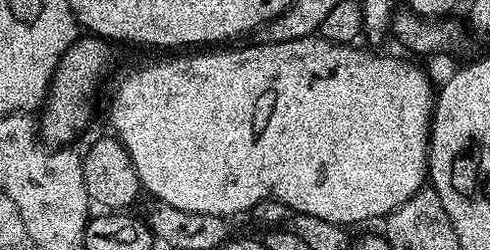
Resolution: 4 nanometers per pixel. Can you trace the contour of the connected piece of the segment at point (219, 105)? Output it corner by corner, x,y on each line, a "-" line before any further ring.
319,36
303,38
302,40
286,40
285,42
260,42
256,46
244,46
241,50
224,50
228,48
220,48
217,54
204,54
208,52
192,52
189,58
164,58
161,62
148,62
145,66
140,66
137,70
132,70
120,83
116,86
116,91
112,94
112,103
108,106
108,122
112,125
111,133
126,148
126,152
130,152
130,160
134,164
134,168
140,177
140,185
145,191
148,190
157,199
157,203
169,206
170,208
178,208
182,212
194,212
202,216
218,216
219,218
231,219
232,214
240,214
250,212
254,208
254,204
258,204
263,198
274,197
280,202
287,204
289,211
297,214
309,214
310,216
318,216
318,220
330,220
336,226
352,228
355,222
368,222
371,218
383,219
385,216
397,210
402,204
406,204
406,200
410,200
410,196
414,196
418,191
425,189
426,179
428,178
428,132
432,129
432,107
434,105
434,86
432,90
432,82
428,79
426,71
418,68
412,62
403,62
400,58
387,58
384,54
368,55
364,51
359,50
359,45
349,44
347,46
333,46
331,42

